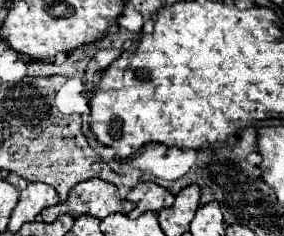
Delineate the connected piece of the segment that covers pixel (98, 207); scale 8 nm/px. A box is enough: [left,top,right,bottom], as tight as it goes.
[66,179,134,219]

